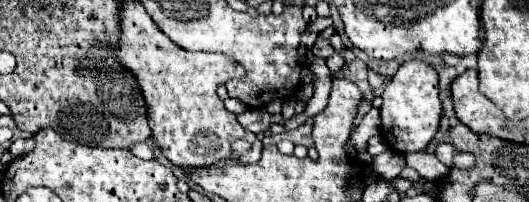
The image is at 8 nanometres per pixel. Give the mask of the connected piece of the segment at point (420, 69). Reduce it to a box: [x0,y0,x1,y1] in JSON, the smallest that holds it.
[381,61,443,153]

